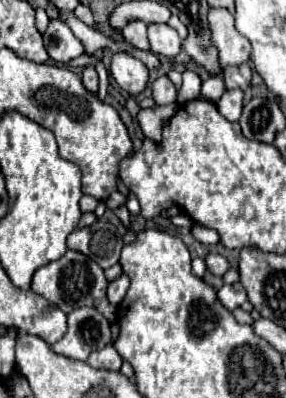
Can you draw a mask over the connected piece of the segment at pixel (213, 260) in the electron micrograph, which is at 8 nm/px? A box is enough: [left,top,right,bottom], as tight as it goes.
[206,254,228,276]

